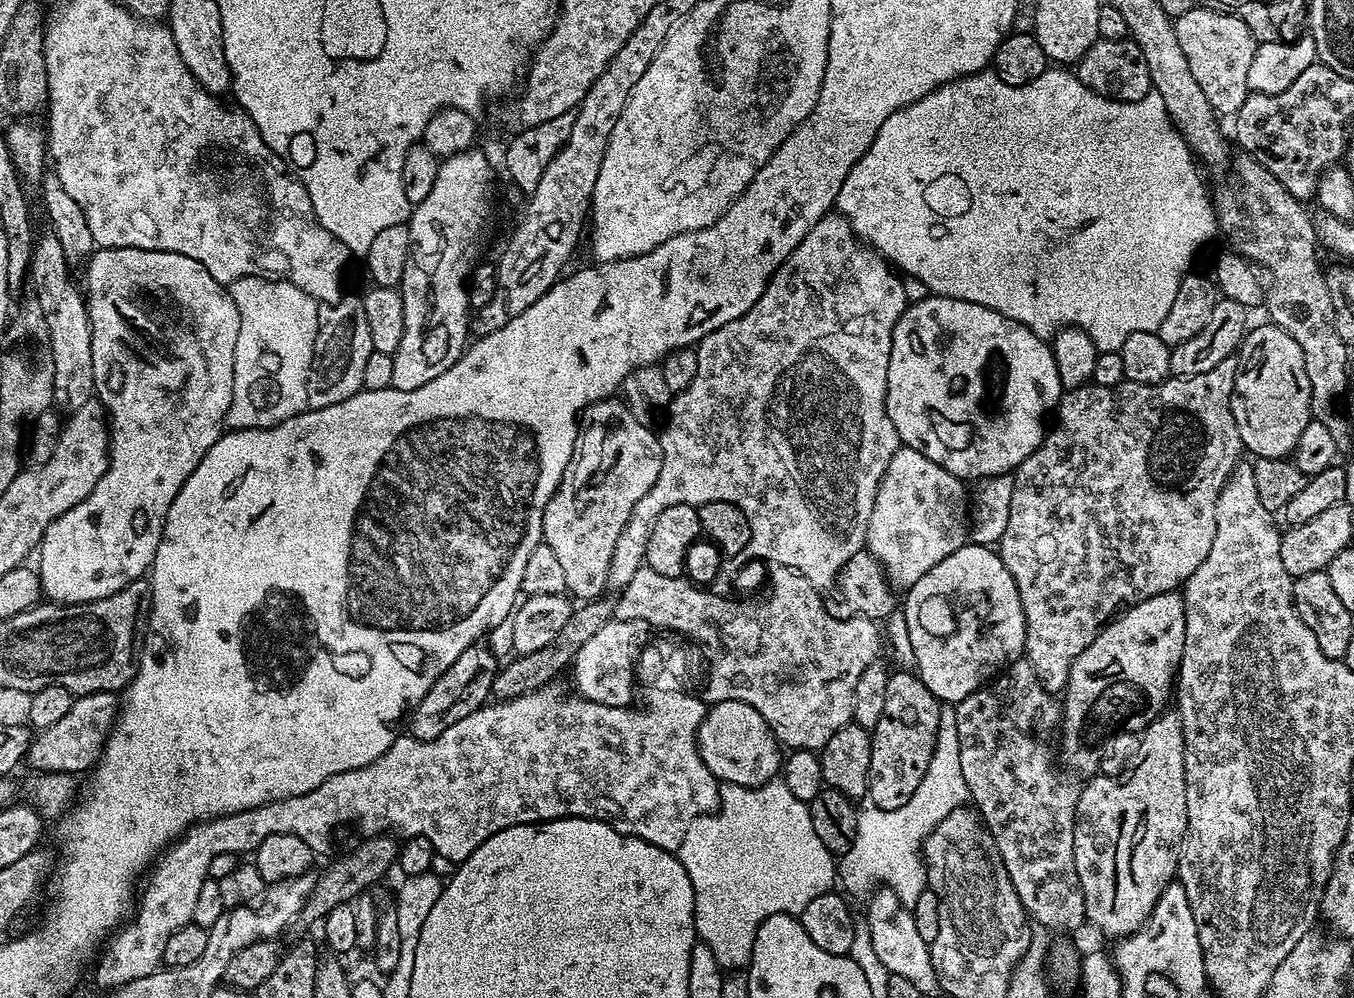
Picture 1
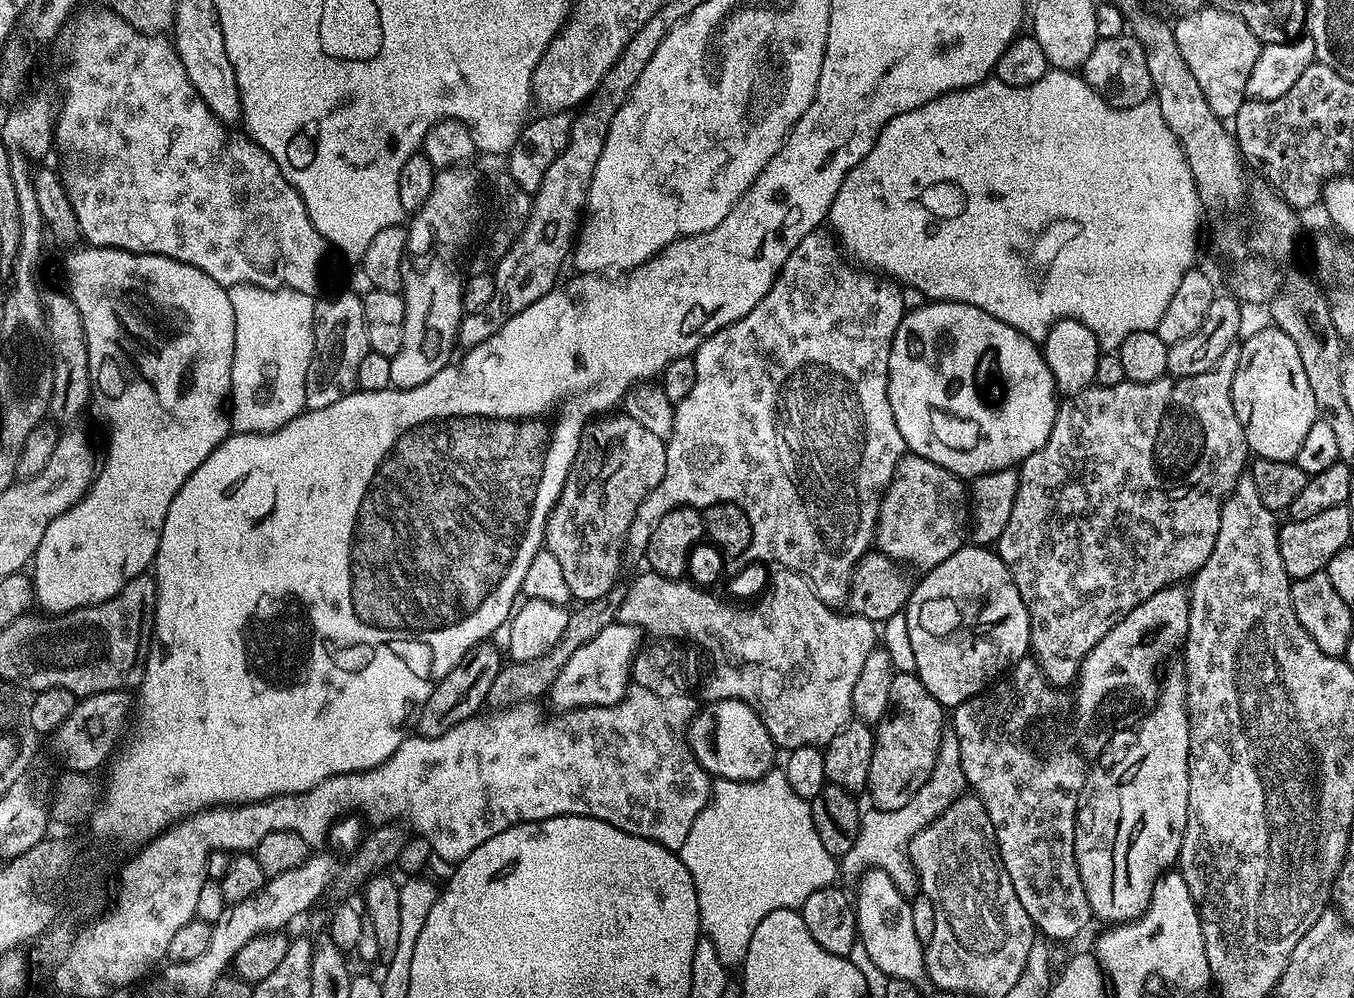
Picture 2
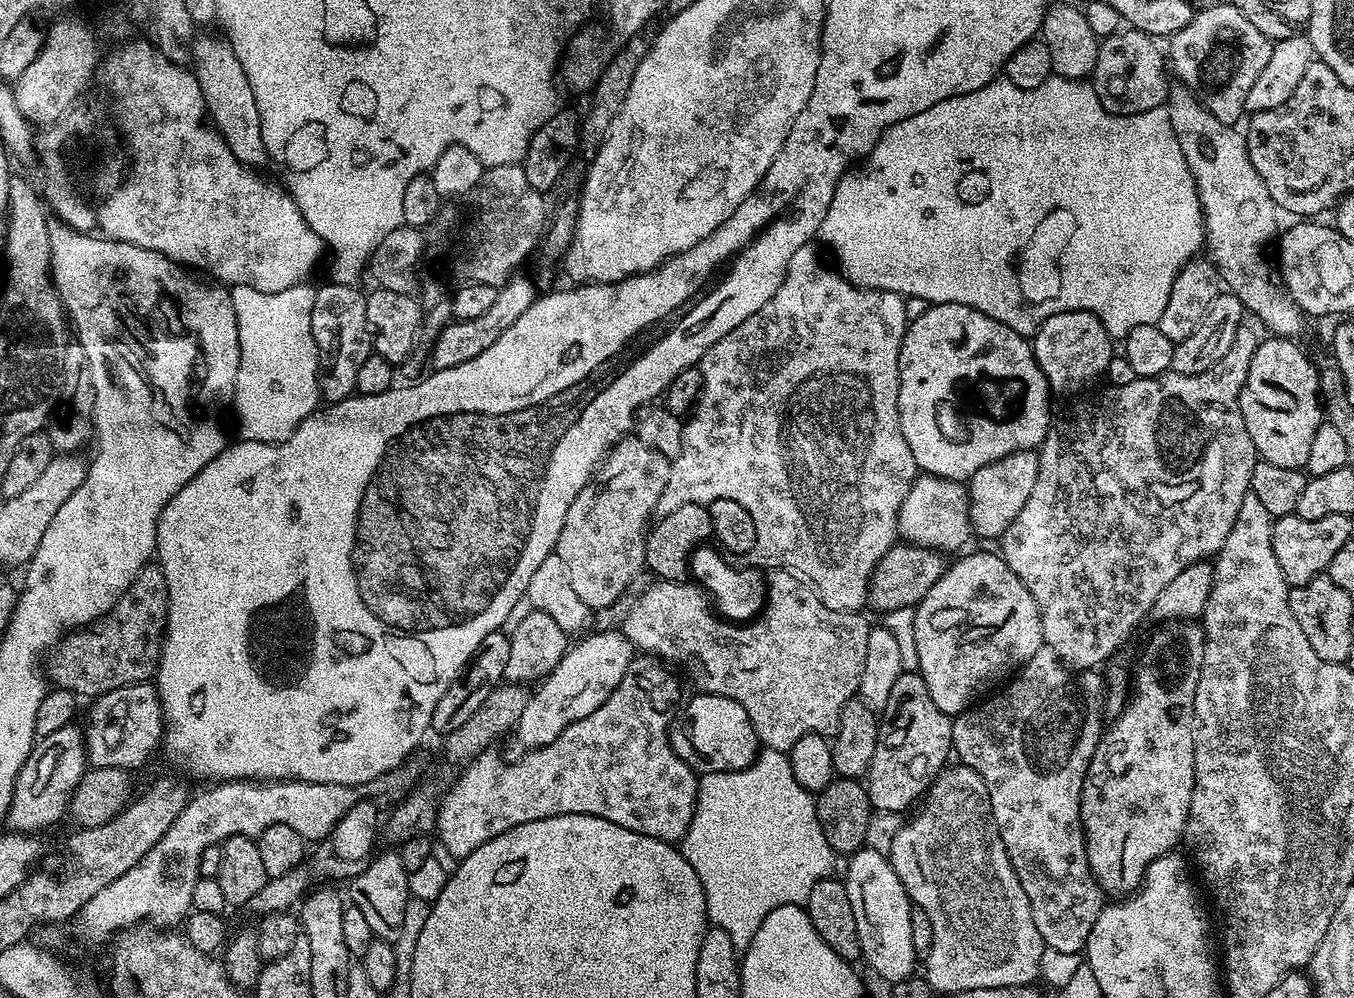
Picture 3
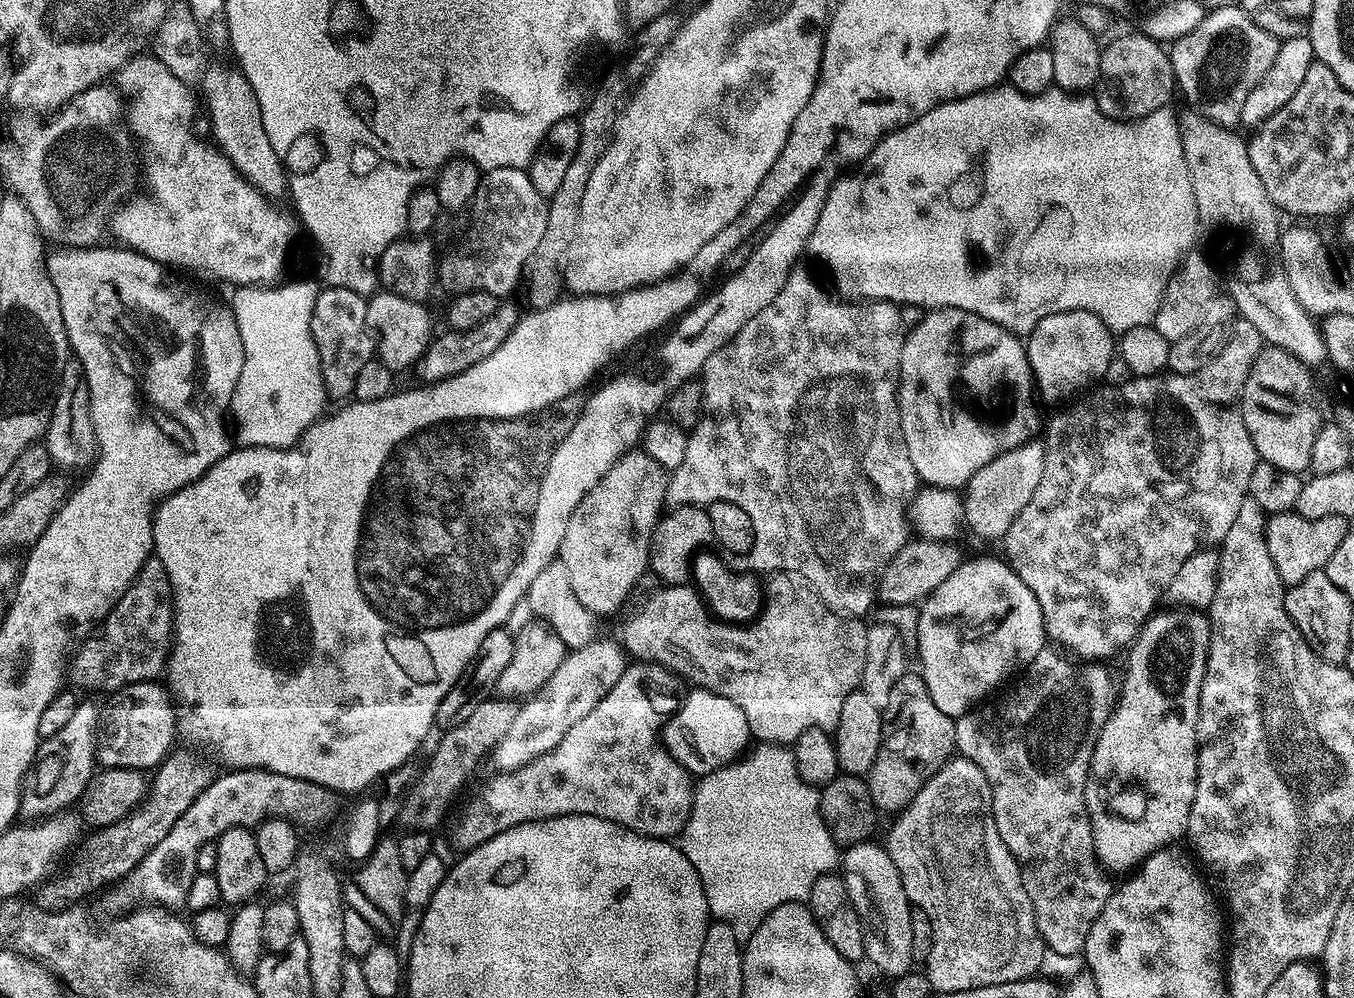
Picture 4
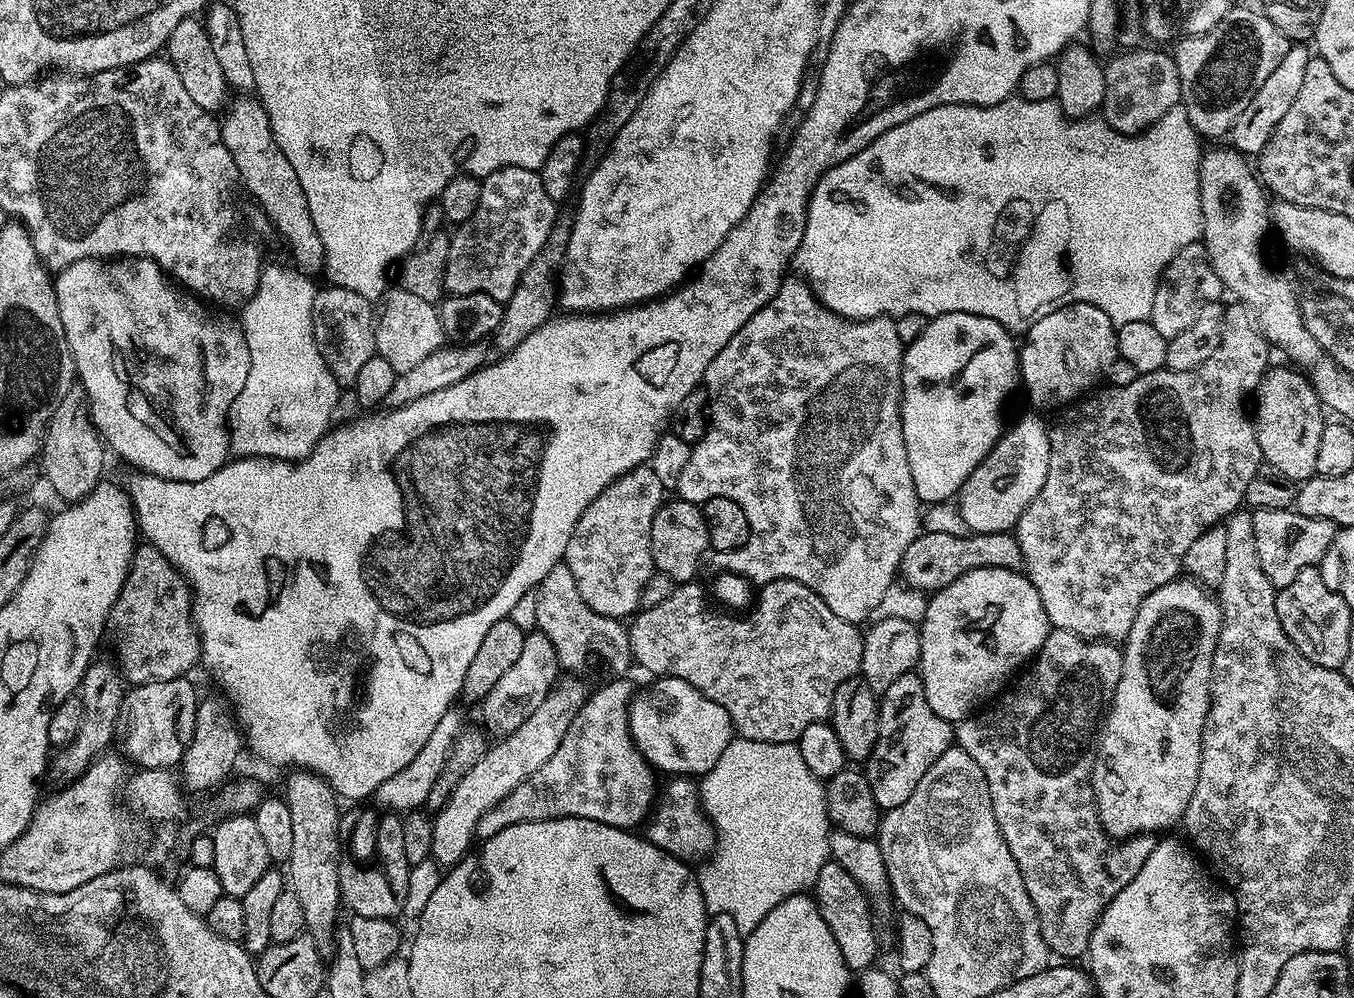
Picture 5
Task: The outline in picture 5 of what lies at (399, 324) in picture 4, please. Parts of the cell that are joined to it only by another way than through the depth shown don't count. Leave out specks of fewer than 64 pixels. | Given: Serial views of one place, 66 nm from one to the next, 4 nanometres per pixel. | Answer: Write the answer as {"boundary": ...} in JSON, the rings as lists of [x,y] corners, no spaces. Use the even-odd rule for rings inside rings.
{"boundary":[[[399,286],[385,291],[374,316],[376,325],[376,355],[386,358],[390,366],[399,374],[423,362],[434,350],[445,347],[446,337],[442,330],[439,307]]]}

